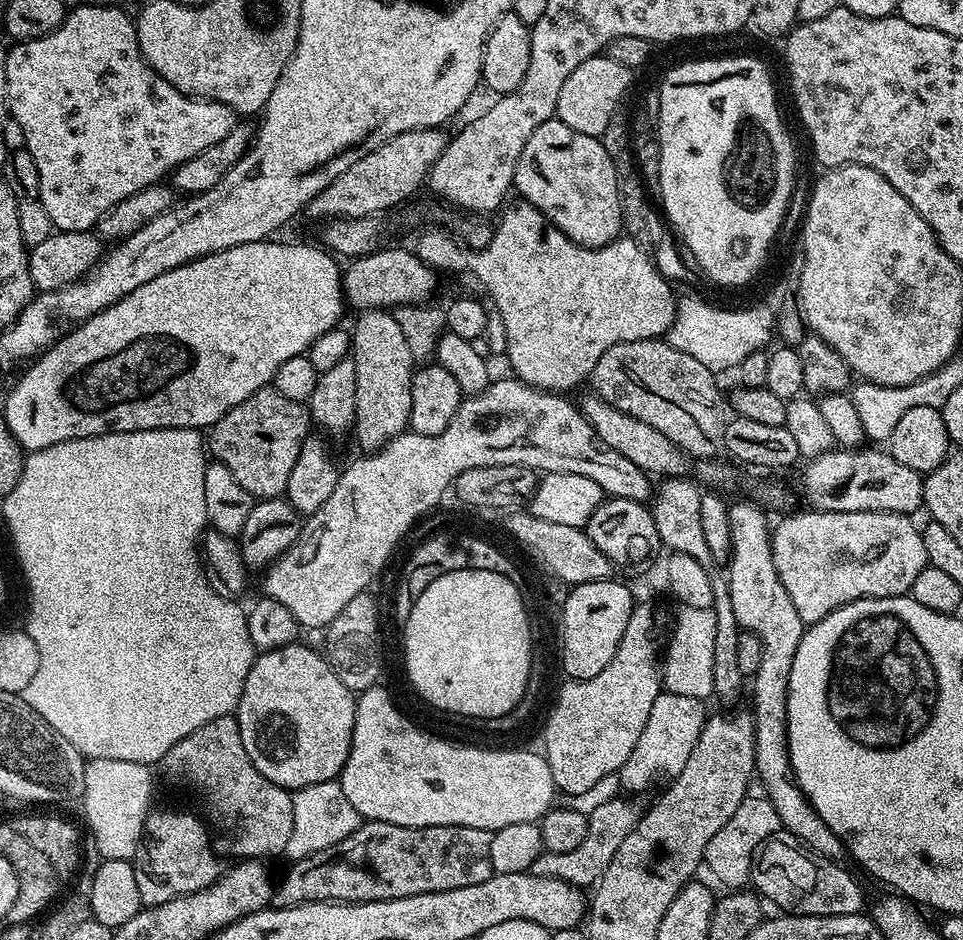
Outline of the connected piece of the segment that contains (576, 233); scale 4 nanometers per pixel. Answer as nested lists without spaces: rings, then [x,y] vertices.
[[[550,119],[530,134],[512,183],[521,201],[533,204],[562,234],[582,246],[601,248],[621,235],[618,178],[603,139],[578,134],[560,120]]]

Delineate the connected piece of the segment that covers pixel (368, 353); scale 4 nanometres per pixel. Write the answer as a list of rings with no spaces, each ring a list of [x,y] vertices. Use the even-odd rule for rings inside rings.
[[[369,308],[361,311],[356,325],[351,325],[352,350],[350,358],[358,374],[356,403],[356,440],[365,453],[385,448],[396,436],[408,428],[410,418],[410,390],[414,361],[406,344],[401,327],[395,322],[391,311]]]

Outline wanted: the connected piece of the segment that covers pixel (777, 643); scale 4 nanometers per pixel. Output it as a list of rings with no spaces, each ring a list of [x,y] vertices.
[[[748,500],[729,503],[728,512],[732,535],[732,552],[726,563],[730,606],[734,606],[734,618],[740,623],[741,629],[758,634],[762,642],[762,666],[758,666],[755,676],[750,680],[750,711],[756,719],[755,775],[764,783],[763,791],[772,801],[783,831],[804,847],[839,861],[840,855],[843,857],[846,852],[844,843],[832,833],[826,822],[822,822],[822,818],[818,818],[811,802],[796,785],[788,753],[786,706],[790,666],[794,666],[794,654],[798,654],[798,642],[802,642],[806,626],[802,618],[798,618],[798,610],[794,610],[794,602],[790,602],[790,594],[786,594],[786,586],[782,586],[782,578],[778,578],[778,570],[774,566],[769,513],[759,503],[751,504]]]

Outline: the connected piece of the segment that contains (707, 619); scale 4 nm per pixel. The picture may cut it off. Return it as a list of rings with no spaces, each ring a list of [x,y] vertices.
[[[681,607],[679,611],[680,613],[674,616],[674,627],[671,629],[666,655],[662,660],[662,684],[669,692],[704,702],[708,700],[707,696],[713,695],[716,613],[711,608]]]

